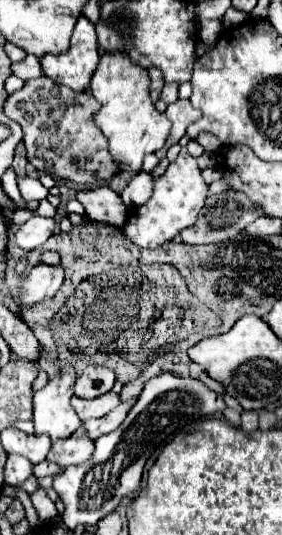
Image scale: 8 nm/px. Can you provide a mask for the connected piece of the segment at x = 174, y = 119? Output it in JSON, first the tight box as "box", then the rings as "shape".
{"box":[156,100,202,158],"shape":[[[176,100],[174,104],[170,104],[170,106],[166,108],[166,118],[172,122],[172,130],[170,130],[170,134],[168,134],[168,140],[166,140],[164,148],[158,150],[156,156],[158,156],[158,158],[166,158],[166,150],[168,150],[172,144],[180,142],[180,138],[186,134],[188,126],[194,124],[200,116],[202,116],[202,112],[196,110],[188,100]]]}

